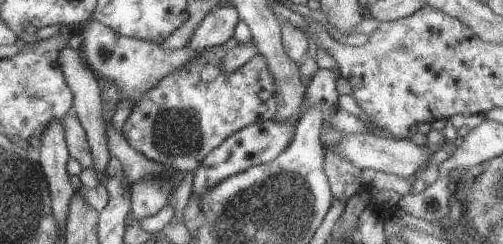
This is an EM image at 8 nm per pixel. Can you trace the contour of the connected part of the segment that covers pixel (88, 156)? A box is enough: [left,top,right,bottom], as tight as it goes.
[63,111,94,169]

